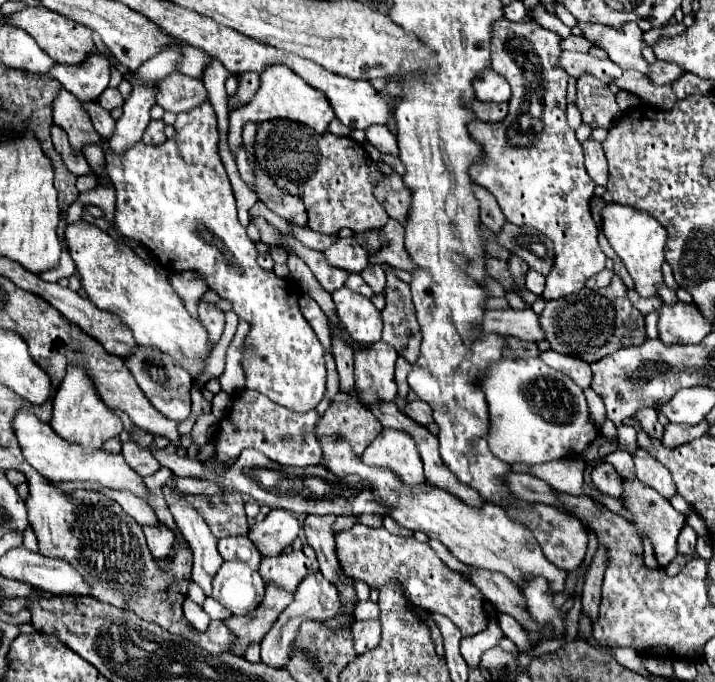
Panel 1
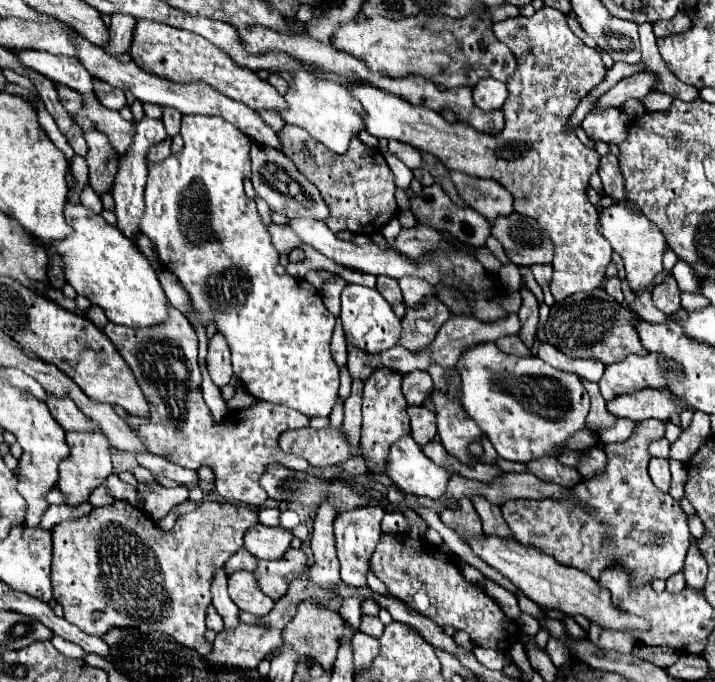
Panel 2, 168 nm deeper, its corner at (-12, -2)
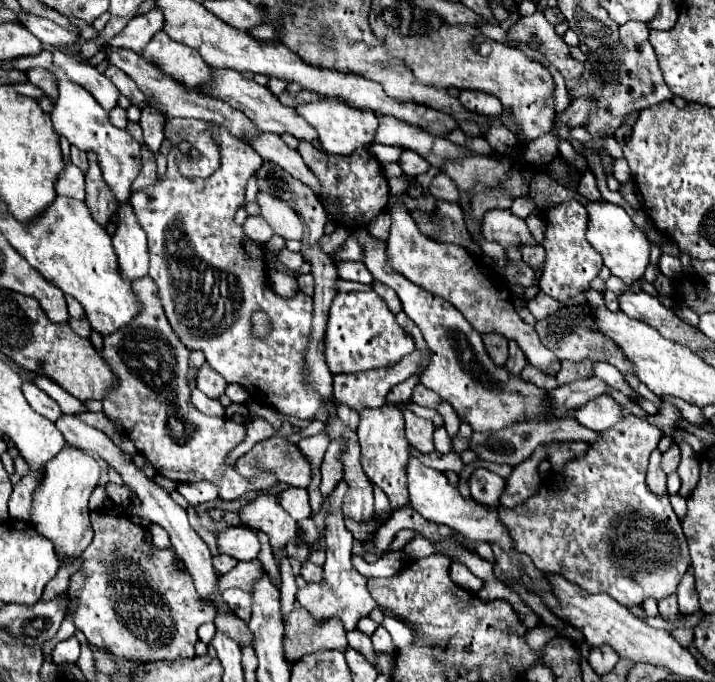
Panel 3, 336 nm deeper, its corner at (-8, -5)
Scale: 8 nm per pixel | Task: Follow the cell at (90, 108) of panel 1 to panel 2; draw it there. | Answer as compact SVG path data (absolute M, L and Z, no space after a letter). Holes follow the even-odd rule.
M56 84L58 88L58 96L60 96L60 102L64 104L64 108L70 112L70 114L78 114L82 108L84 108L84 98L82 94L78 94L76 90L64 86L64 84Z

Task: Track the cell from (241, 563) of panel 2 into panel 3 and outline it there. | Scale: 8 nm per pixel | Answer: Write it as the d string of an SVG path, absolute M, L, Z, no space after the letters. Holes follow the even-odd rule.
M218 555L218 557L214 557L212 561L214 561L214 569L216 569L220 575L228 573L228 571L236 565L234 557L228 557L228 555Z

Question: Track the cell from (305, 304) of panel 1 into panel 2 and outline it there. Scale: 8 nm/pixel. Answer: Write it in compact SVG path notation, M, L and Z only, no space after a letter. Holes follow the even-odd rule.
M343 366L340 369L340 386L338 391L338 396L342 402L346 400L349 396L352 386L352 378L348 372L347 366Z

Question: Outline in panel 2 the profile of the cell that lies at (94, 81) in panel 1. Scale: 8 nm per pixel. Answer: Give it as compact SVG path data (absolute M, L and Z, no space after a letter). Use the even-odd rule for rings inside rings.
M112 14L112 24L110 24L110 38L104 46L100 46L106 54L118 58L120 54L128 52L132 44L132 30L134 30L136 18L128 14Z

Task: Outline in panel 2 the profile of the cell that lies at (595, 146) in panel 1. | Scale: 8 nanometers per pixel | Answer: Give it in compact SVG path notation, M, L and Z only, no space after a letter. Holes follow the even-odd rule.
M606 154L600 160L600 168L598 174L602 178L604 184L604 192L608 196L612 196L616 202L624 202L624 180L620 176L620 168L618 168L618 160L614 154Z

